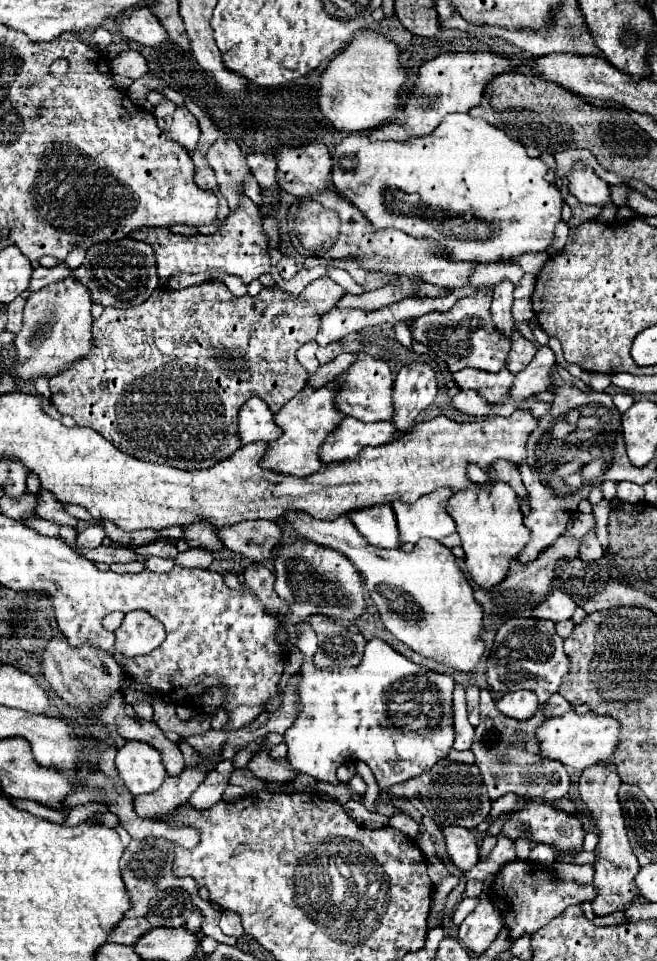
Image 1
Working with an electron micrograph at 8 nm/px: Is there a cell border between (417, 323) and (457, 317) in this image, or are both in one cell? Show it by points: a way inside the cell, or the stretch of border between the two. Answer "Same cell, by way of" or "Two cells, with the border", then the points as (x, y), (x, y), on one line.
Same cell, by way of (437, 319)

